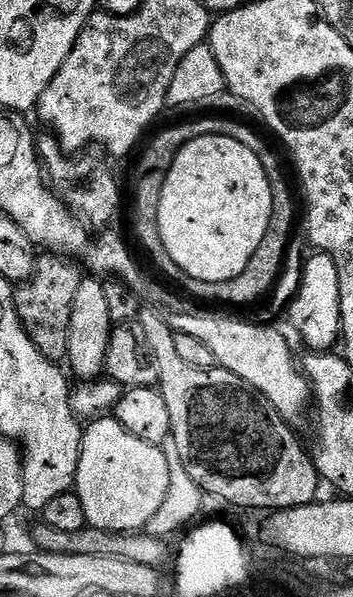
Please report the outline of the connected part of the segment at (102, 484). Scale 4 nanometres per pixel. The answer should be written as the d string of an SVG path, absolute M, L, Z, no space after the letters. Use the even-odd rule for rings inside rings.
M100 416L93 426L83 431L80 443L80 463L76 473L75 494L82 500L88 526L94 530L117 532L140 532L145 529L151 517L162 507L170 488L170 467L159 446L138 440L112 416Z

